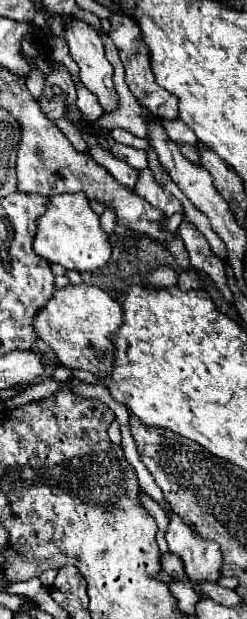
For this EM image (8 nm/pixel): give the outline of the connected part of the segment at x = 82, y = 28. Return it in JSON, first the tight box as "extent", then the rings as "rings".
{"extent":[63,16,117,112],"rings":[[[67,16],[65,18],[65,28],[63,28],[63,36],[69,44],[69,54],[71,58],[77,62],[79,70],[81,70],[81,82],[99,98],[99,104],[103,106],[105,112],[111,112],[117,108],[117,92],[113,88],[113,66],[109,64],[109,60],[105,58],[105,48],[103,48],[103,40],[97,32],[97,28],[93,28],[91,24],[87,24],[85,20],[77,18],[77,16]]]}

